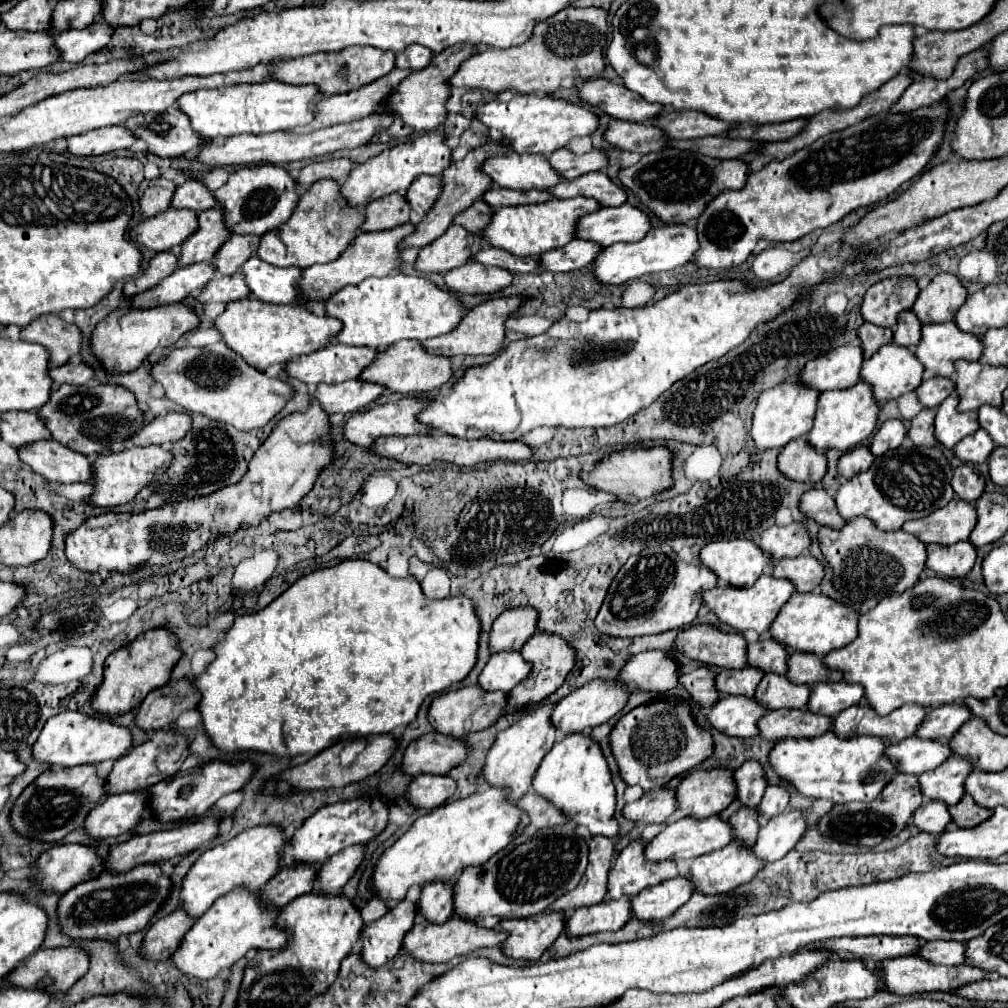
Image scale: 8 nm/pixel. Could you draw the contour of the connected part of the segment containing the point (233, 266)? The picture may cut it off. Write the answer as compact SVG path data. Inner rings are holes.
M232 234L232 236L220 246L220 250L216 252L216 258L214 258L216 270L218 270L220 274L224 274L224 276L234 274L236 270L240 270L240 266L242 266L250 256L254 256L254 252L258 250L258 242L260 242L258 236Z

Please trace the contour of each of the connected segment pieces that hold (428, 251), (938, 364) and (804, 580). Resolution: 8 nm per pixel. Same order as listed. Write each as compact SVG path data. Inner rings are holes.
M452 224L438 240L424 246L416 258L414 268L422 274L444 274L464 266L476 250L482 248L482 238Z
M942 322L922 326L922 340L914 352L926 370L952 378L958 358L978 360L982 350L984 346L978 336L962 332L956 322Z
M800 554L796 558L778 560L774 564L772 576L794 582L798 592L812 592L816 586L820 586L824 572L826 572L826 564L822 560Z

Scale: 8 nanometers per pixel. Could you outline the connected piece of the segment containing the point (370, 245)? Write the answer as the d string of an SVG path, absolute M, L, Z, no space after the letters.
M402 224L382 232L360 232L352 240L352 246L344 254L340 254L340 258L336 258L334 262L314 264L302 270L302 278L298 282L300 300L328 300L332 294L336 294L344 286L354 286L370 276L386 276L392 270L398 270L402 264L398 244L412 232L414 232L414 224Z

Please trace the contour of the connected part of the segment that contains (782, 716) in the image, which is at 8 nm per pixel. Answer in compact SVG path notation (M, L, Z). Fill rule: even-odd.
M770 710L760 722L760 736L766 740L782 740L782 738L814 738L828 730L832 730L832 718L822 714L812 714L810 710Z

